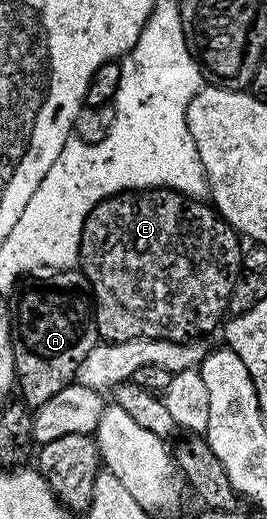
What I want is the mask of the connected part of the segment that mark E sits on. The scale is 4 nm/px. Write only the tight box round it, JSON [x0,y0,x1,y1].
[78,188,244,342]

